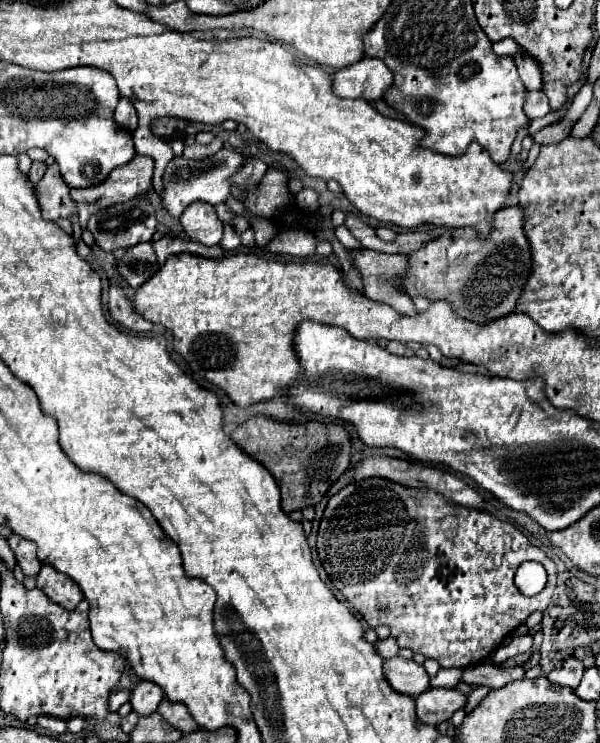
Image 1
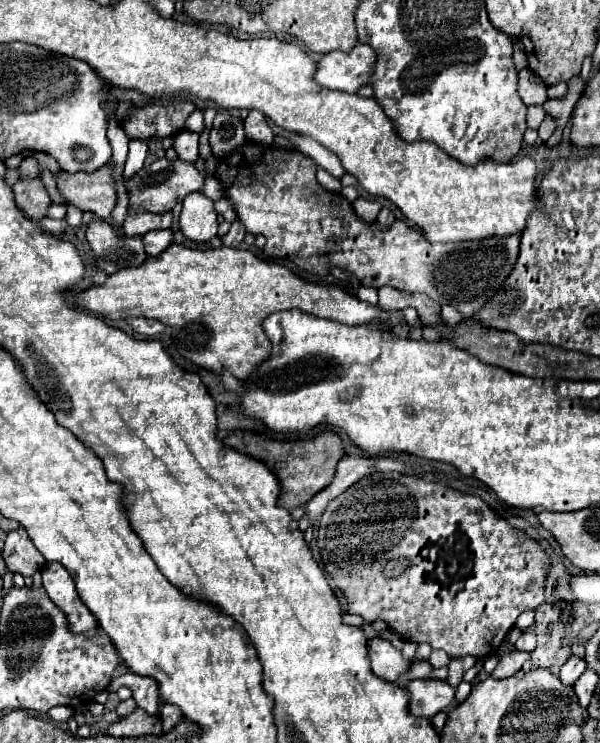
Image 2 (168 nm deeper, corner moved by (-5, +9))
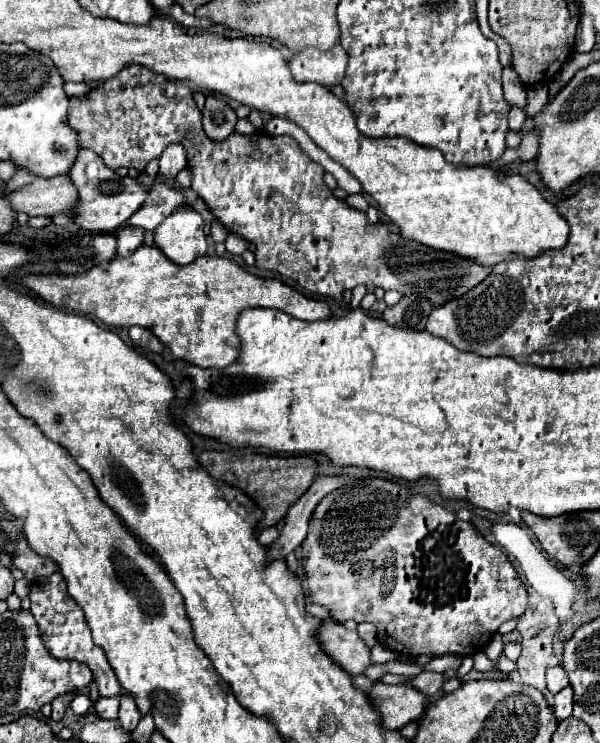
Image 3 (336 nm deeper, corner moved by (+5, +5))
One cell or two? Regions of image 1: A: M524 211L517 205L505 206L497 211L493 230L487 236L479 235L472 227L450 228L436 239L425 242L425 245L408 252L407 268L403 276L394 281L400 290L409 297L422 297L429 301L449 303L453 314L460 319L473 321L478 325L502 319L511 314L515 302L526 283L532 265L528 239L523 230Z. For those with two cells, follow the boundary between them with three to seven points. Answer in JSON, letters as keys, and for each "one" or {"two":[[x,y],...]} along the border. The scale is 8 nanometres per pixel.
{"A":"one"}

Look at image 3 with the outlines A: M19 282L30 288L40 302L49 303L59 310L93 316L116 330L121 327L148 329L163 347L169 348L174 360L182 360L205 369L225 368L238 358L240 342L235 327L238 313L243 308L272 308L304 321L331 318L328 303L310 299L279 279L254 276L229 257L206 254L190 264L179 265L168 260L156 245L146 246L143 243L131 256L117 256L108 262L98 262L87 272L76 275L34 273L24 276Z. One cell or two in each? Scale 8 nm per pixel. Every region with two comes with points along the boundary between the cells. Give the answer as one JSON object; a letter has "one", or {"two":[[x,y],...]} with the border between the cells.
{"A":"one"}

